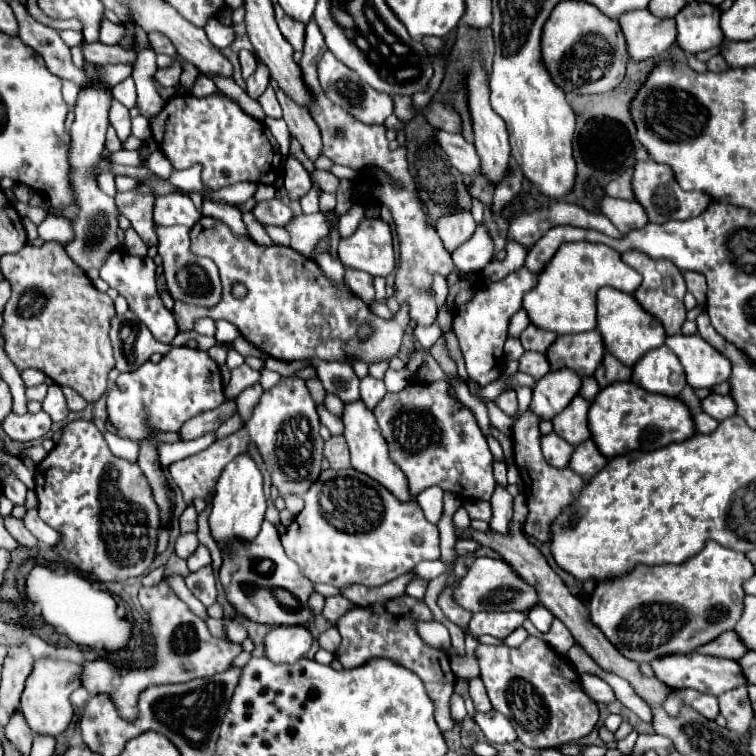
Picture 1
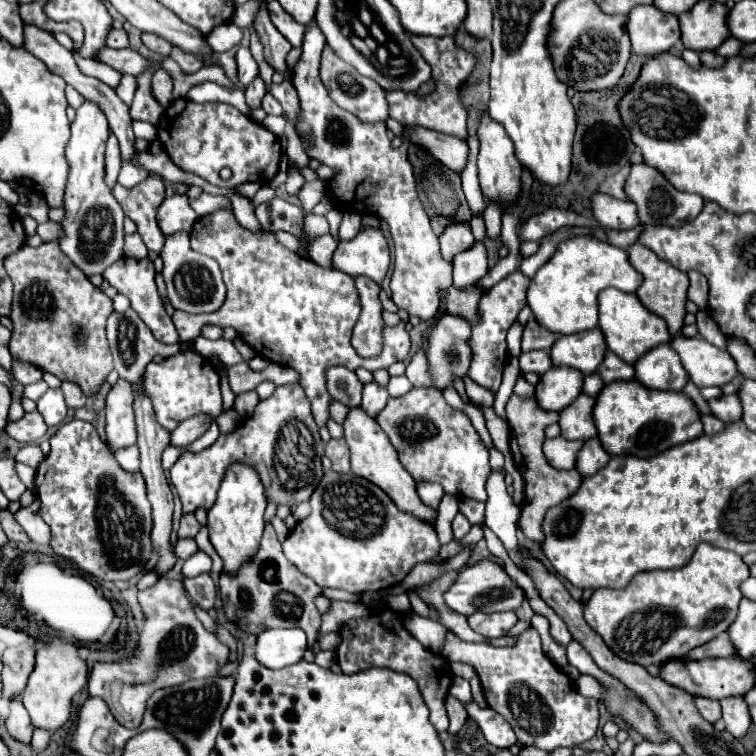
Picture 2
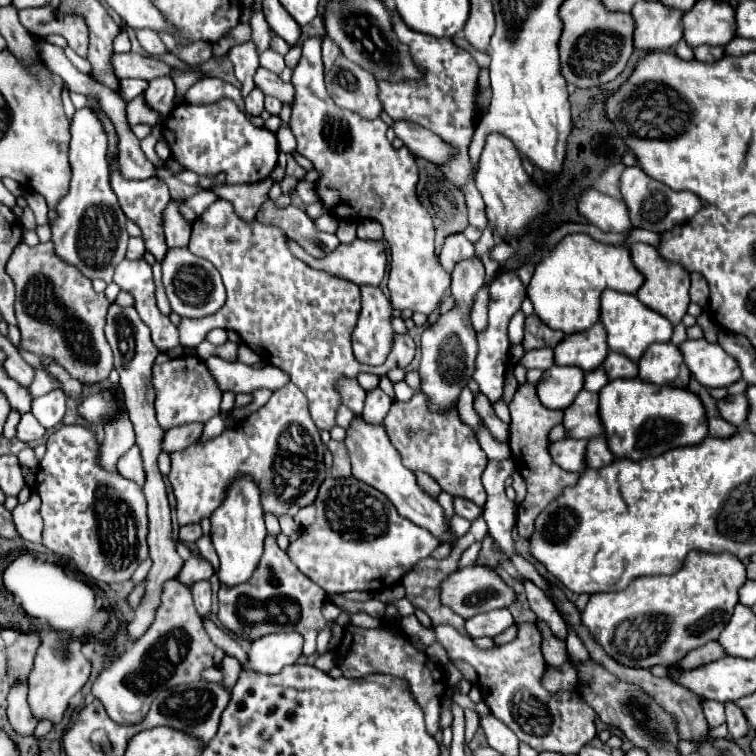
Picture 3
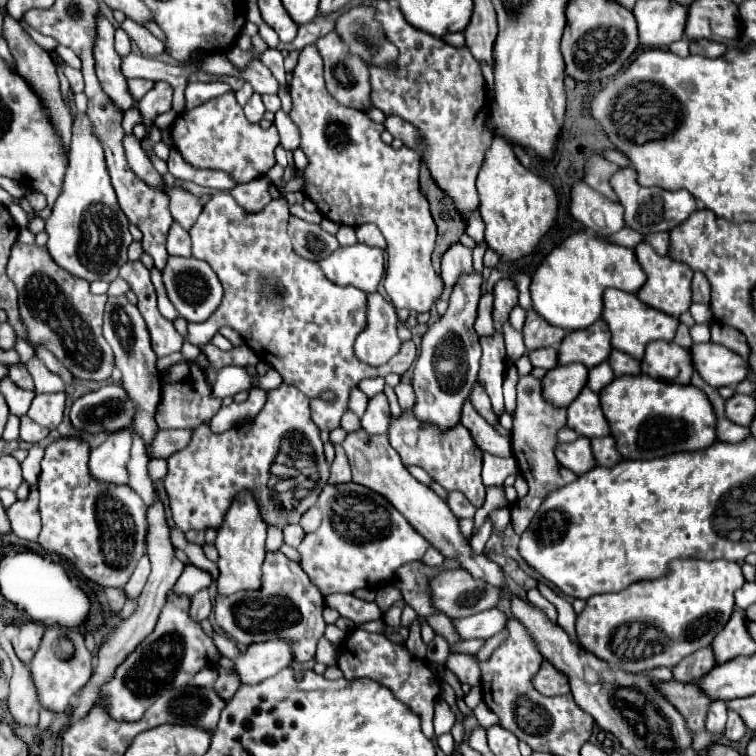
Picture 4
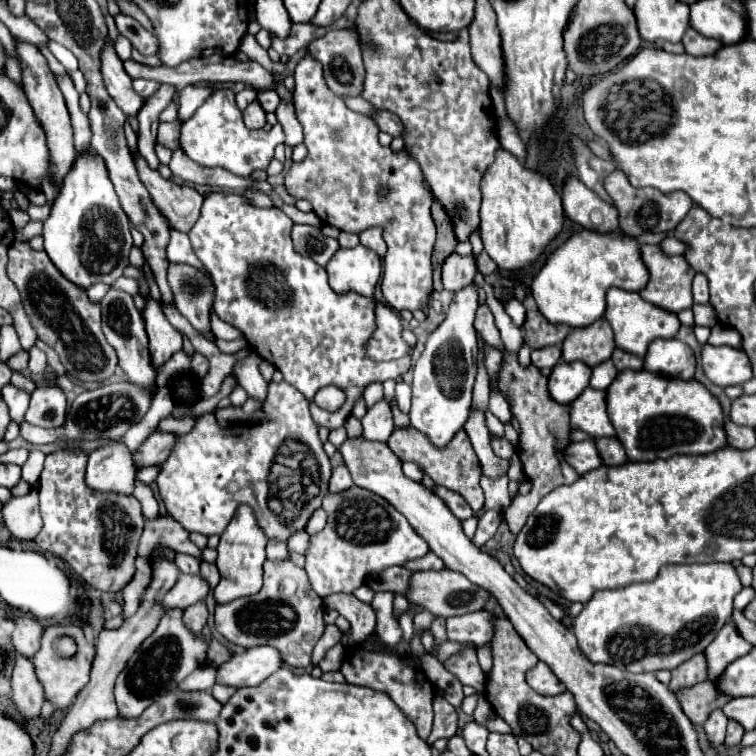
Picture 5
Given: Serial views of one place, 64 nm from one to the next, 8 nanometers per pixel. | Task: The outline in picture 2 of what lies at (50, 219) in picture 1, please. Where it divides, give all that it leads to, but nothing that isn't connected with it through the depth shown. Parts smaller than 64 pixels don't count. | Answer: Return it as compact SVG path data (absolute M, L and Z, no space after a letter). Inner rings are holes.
M54 222L39 224L36 229L36 234L40 236L44 242L56 240L56 238L58 238L58 224L54 224Z

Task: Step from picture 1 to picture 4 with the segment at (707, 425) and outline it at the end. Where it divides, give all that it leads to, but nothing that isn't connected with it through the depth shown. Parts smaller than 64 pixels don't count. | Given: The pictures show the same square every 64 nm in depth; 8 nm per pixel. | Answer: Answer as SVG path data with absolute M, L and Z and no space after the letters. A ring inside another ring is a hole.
M726 418L718 420L718 440L722 442L730 442L730 444L738 444L738 442L744 442L748 436L750 436L750 428L746 426L738 426Z

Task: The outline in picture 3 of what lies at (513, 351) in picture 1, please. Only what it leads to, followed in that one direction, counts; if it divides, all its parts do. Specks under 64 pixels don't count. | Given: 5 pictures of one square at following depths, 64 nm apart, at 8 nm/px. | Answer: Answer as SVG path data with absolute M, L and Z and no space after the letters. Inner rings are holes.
M518 310L512 320L510 320L510 326L508 326L508 336L510 336L510 342L512 344L520 344L522 340L522 330L524 330L524 312Z

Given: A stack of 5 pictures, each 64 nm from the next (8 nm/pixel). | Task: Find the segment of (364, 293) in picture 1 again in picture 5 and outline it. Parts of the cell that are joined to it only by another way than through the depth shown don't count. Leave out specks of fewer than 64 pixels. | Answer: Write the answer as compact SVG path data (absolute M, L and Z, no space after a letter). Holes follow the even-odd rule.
M378 302L376 320L378 320L378 330L374 332L368 344L370 358L382 362L382 360L394 360L394 358L408 356L412 352L412 346L402 338L404 328L402 328L398 314Z

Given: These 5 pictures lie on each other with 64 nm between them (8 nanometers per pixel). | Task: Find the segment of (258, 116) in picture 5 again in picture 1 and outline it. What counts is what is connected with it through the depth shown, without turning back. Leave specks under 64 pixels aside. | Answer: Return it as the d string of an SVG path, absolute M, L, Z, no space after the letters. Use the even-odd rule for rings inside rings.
M258 64L258 70L254 72L254 76L250 76L250 80L246 80L246 92L252 100L258 100L258 96L266 90L270 80L270 72L264 64Z

